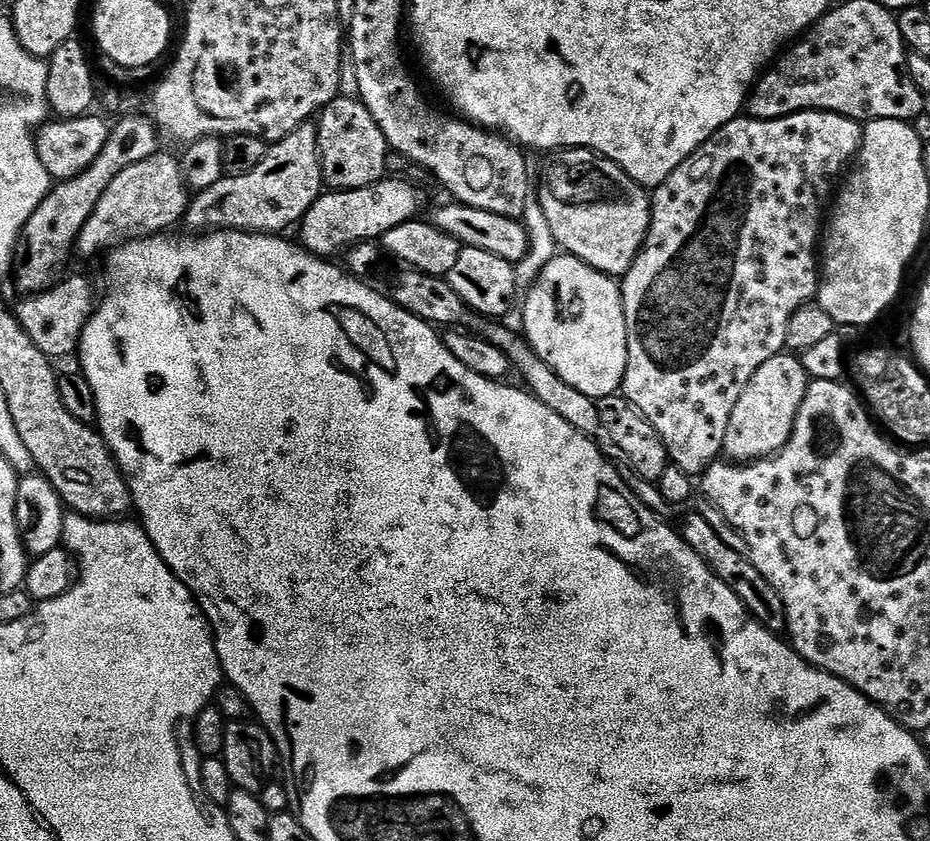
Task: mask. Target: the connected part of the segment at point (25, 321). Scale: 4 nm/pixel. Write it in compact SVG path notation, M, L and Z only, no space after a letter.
M65 275L46 292L23 297L19 301L21 304L14 308L18 322L22 322L26 334L34 338L34 346L38 346L38 350L42 350L42 354L49 358L68 356L71 352L73 355L79 349L82 330L98 303L98 295L92 289L91 282L84 276L72 275Z

